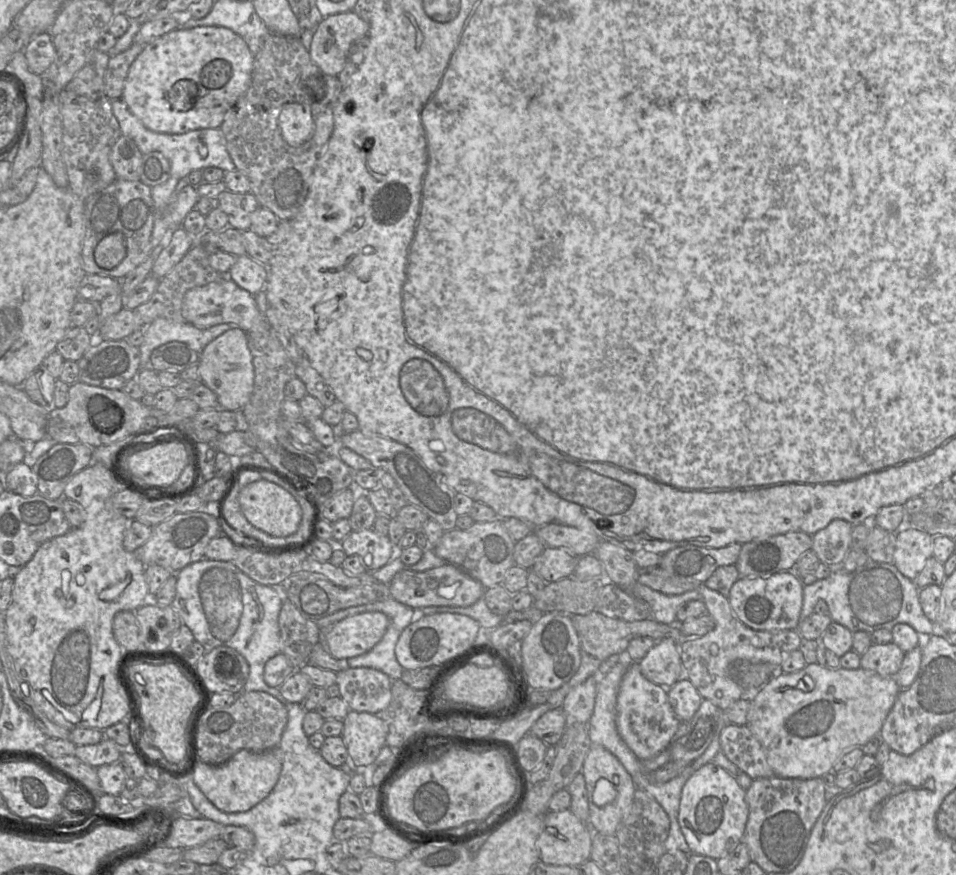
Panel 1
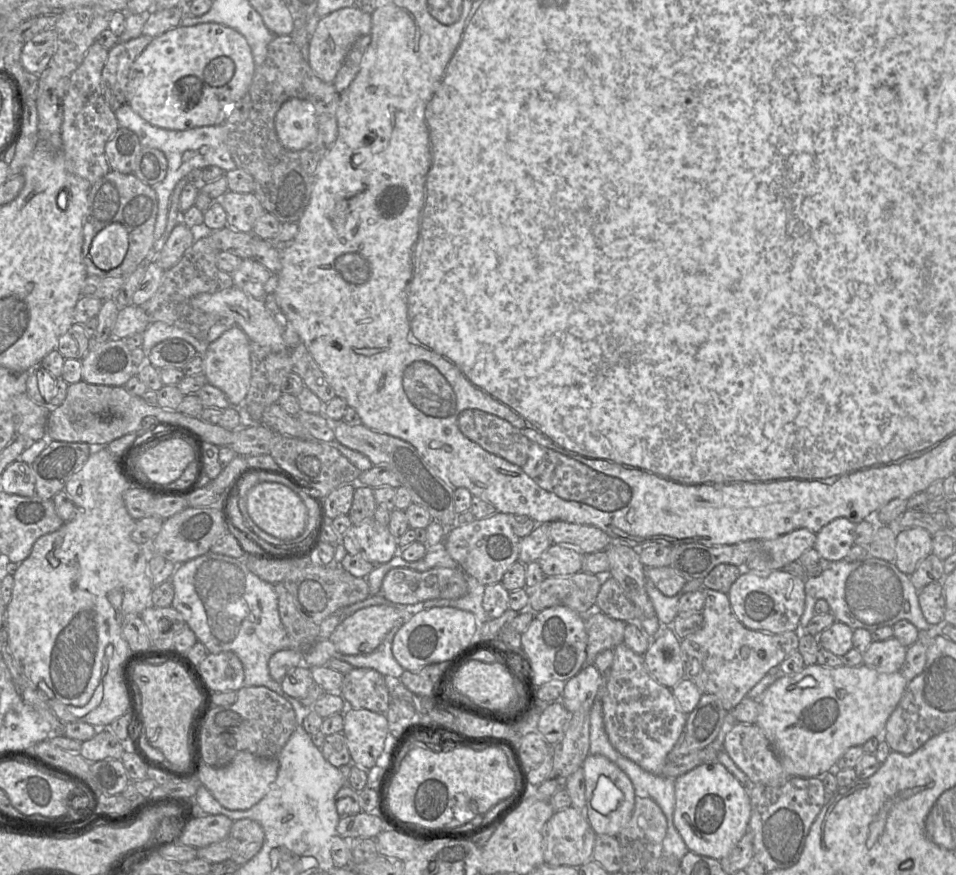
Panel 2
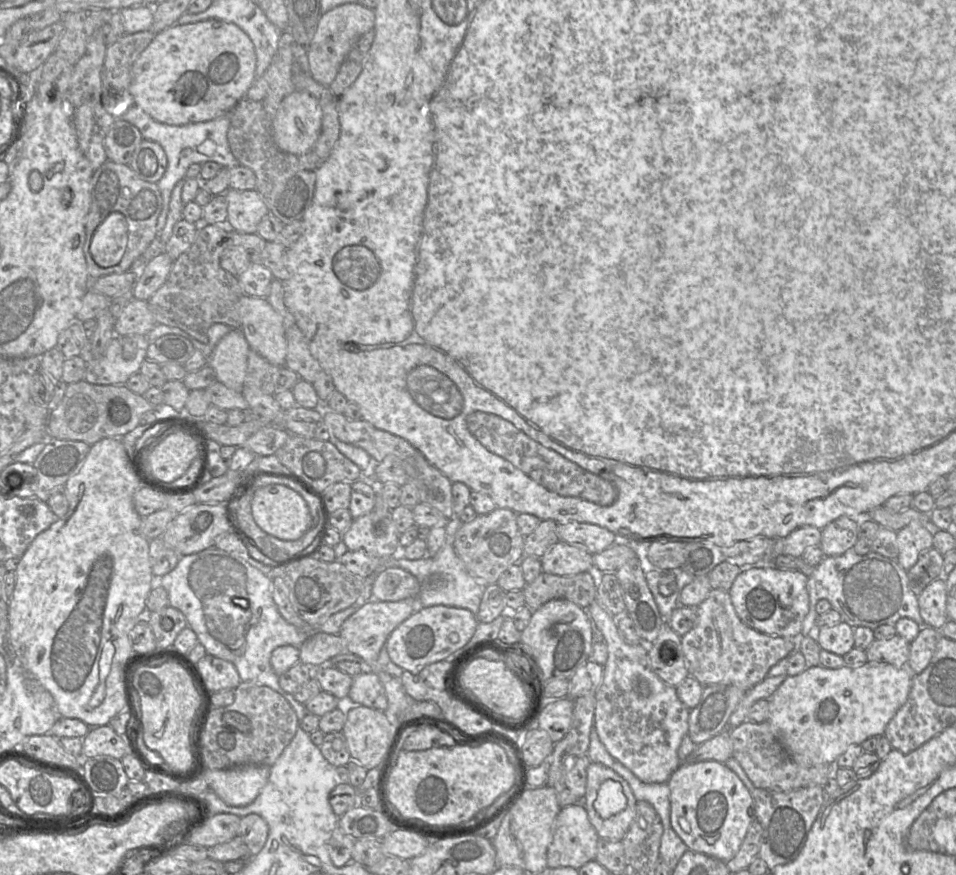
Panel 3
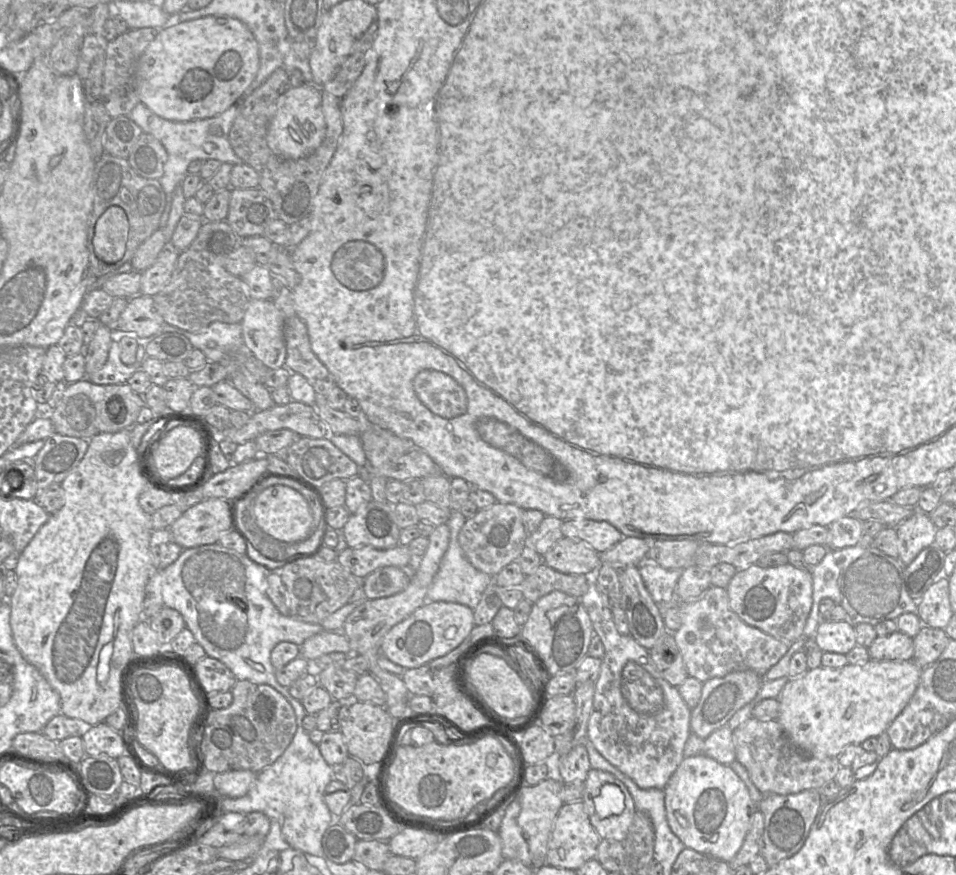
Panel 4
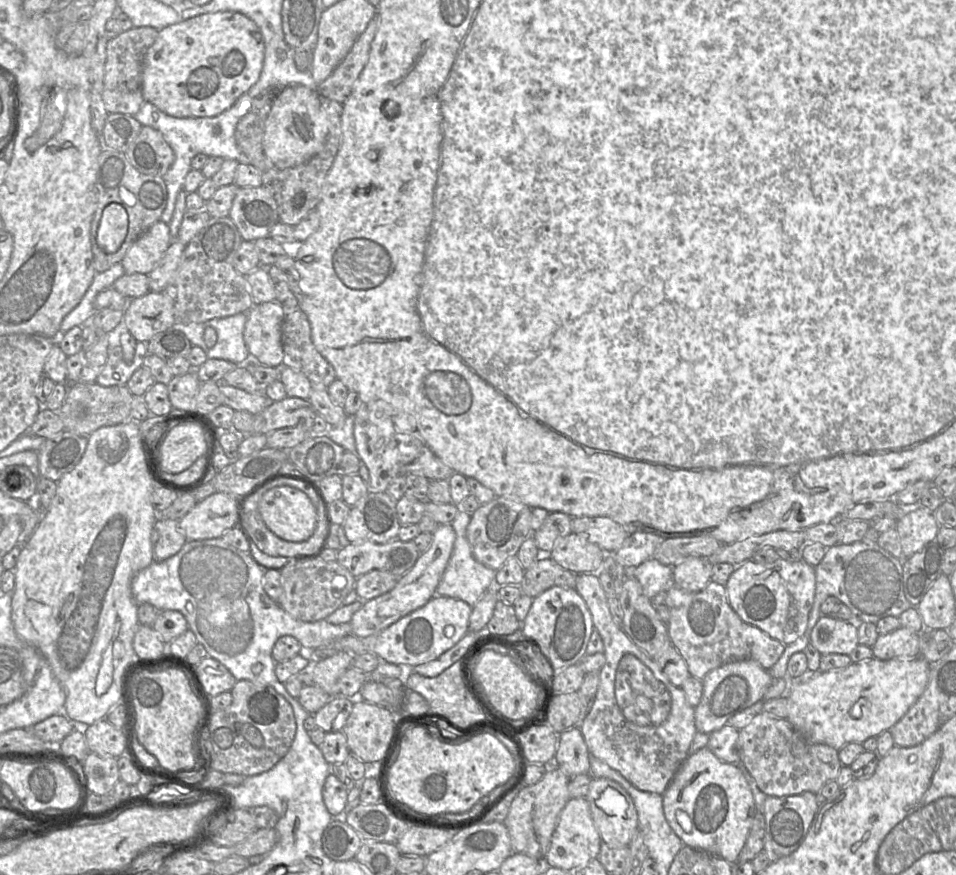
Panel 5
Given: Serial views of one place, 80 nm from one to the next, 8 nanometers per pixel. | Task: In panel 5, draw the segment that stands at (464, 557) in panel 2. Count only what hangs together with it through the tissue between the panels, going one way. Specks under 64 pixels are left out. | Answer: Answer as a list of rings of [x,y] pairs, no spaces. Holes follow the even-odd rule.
[[[495,497],[491,502],[482,504],[473,514],[467,527],[466,536],[474,558],[486,567],[497,571],[511,557],[516,554],[522,543],[532,536],[531,529],[532,509],[525,504],[505,497]]]

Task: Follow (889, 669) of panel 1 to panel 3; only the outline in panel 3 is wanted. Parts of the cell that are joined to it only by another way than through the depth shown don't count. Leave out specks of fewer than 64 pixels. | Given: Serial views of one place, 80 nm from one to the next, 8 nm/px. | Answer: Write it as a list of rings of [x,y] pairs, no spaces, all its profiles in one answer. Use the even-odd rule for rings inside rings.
[[[896,634],[889,639],[874,639],[865,652],[868,662],[906,667],[910,657],[910,642]]]

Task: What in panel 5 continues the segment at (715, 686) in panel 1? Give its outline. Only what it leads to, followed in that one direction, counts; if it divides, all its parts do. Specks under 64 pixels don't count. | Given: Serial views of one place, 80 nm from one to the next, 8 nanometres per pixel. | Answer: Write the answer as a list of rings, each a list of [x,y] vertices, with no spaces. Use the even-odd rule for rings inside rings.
[[[711,580],[699,592],[686,592],[676,585],[666,591],[669,608],[668,634],[688,665],[691,676],[702,680],[711,670],[726,663],[751,659],[769,670],[779,660],[786,647],[758,627],[744,622],[728,602],[726,587]]]

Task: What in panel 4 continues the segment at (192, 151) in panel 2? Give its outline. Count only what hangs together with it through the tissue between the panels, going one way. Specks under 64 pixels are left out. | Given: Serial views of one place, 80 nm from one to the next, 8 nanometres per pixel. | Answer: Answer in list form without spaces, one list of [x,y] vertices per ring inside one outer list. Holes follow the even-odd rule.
[[[140,102],[128,115],[125,115],[134,121],[144,133],[151,134],[157,138],[168,153],[168,160],[164,166],[164,174],[159,179],[166,196],[165,208],[159,222],[159,228],[162,230],[167,225],[170,215],[173,192],[176,186],[181,184],[186,178],[188,166],[192,161],[215,159],[219,160],[221,163],[230,163],[232,165],[243,163],[243,160],[235,154],[229,143],[229,132],[237,115],[237,109],[238,103],[232,105],[225,112],[216,117],[179,122],[167,120],[156,115],[152,110]],[[214,125],[219,125],[221,127],[221,136],[214,136],[209,132],[210,127]]]

